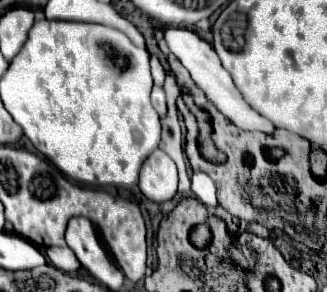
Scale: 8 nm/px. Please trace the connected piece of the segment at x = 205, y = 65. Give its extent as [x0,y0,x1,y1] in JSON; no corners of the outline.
[165,26,275,132]

